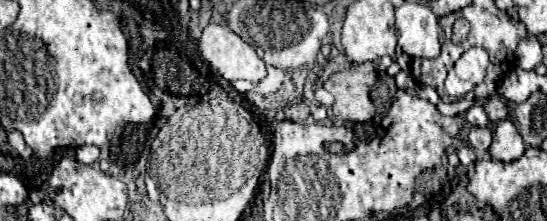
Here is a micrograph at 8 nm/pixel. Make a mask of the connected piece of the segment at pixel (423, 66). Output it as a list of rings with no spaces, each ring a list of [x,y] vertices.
[[[414,59],[412,61],[412,77],[416,79],[416,83],[422,85],[430,85],[438,91],[442,101],[450,101],[444,95],[444,77],[446,77],[446,67],[440,59]]]

